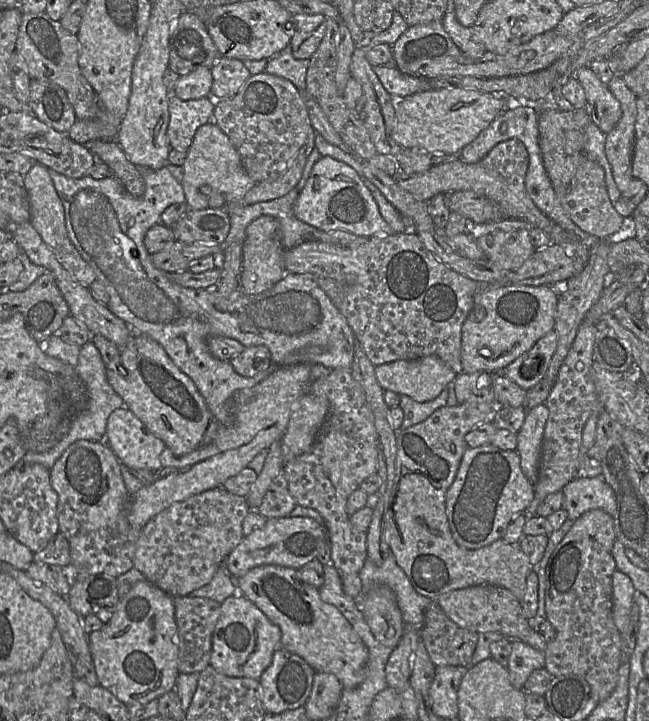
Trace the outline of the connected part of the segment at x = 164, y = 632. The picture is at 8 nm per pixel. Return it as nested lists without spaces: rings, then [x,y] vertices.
[[[148,580],[138,581],[118,601],[111,619],[88,635],[91,657],[99,684],[124,704],[146,704],[175,689],[178,671],[177,624],[173,597]]]

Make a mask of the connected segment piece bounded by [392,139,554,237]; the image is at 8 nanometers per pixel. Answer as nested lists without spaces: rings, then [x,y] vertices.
[[[509,139],[495,145],[477,163],[467,164],[460,158],[453,158],[445,163],[433,165],[422,173],[406,175],[399,171],[392,178],[401,189],[410,193],[416,200],[423,202],[429,201],[437,194],[472,191],[491,200],[504,215],[503,219],[522,220],[529,228],[540,228],[550,237],[554,222],[537,208],[525,189],[528,164],[529,154],[525,145],[518,139]]]

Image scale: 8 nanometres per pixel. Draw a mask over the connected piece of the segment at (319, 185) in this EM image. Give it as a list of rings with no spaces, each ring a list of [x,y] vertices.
[[[329,156],[320,157],[313,165],[305,186],[298,193],[294,214],[300,221],[323,232],[342,230],[361,237],[395,233],[381,216],[374,198],[355,170]]]

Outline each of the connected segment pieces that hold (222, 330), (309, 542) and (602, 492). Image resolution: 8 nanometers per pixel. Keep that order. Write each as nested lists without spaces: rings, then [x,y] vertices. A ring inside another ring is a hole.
[[[167,163],[157,170],[136,166],[146,186],[144,195],[139,198],[133,197],[113,175],[103,179],[94,179],[89,175],[69,178],[49,169],[54,187],[64,207],[69,239],[93,269],[96,278],[105,286],[110,297],[108,309],[133,331],[152,338],[165,350],[173,363],[194,382],[210,413],[222,424],[229,424],[227,400],[230,396],[237,390],[254,387],[268,377],[275,366],[312,364],[311,382],[327,376],[332,369],[351,368],[355,335],[344,316],[310,276],[286,272],[282,280],[263,293],[247,295],[238,289],[230,296],[224,297],[214,289],[184,288],[174,283],[168,273],[153,265],[151,254],[144,246],[147,231],[161,223],[162,213],[167,207],[186,203],[182,183],[170,173],[168,165]],[[213,336],[237,340],[245,347],[265,346],[270,351],[274,366],[253,377],[240,376],[229,361],[222,361],[212,356],[207,340]]]
[[[308,517],[269,518],[266,524],[244,536],[229,553],[223,565],[233,578],[239,578],[254,567],[278,565],[300,569],[306,563],[317,559],[317,555],[328,541],[327,531],[322,523]]]
[[[602,475],[575,478],[561,491],[564,495],[562,508],[567,511],[569,520],[576,521],[585,512],[594,509],[601,509],[611,516],[615,514],[614,492]]]

